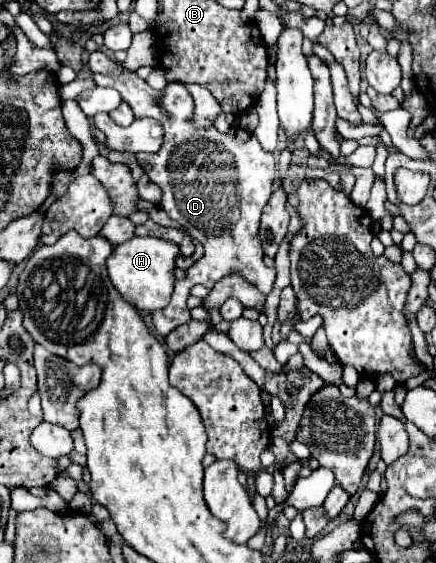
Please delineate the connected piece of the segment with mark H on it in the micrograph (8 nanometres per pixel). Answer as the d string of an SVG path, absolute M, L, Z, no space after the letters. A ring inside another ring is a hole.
M135 236L123 244L117 244L113 248L113 254L107 258L107 270L109 270L109 278L113 282L113 286L121 292L121 296L125 300L129 300L131 304L135 304L137 310L141 312L155 312L155 310L161 310L169 304L171 300L171 294L173 294L173 286L175 286L175 260L179 256L179 246L173 244L173 242L167 242L167 240L161 240L161 238L155 238L155 236Z

